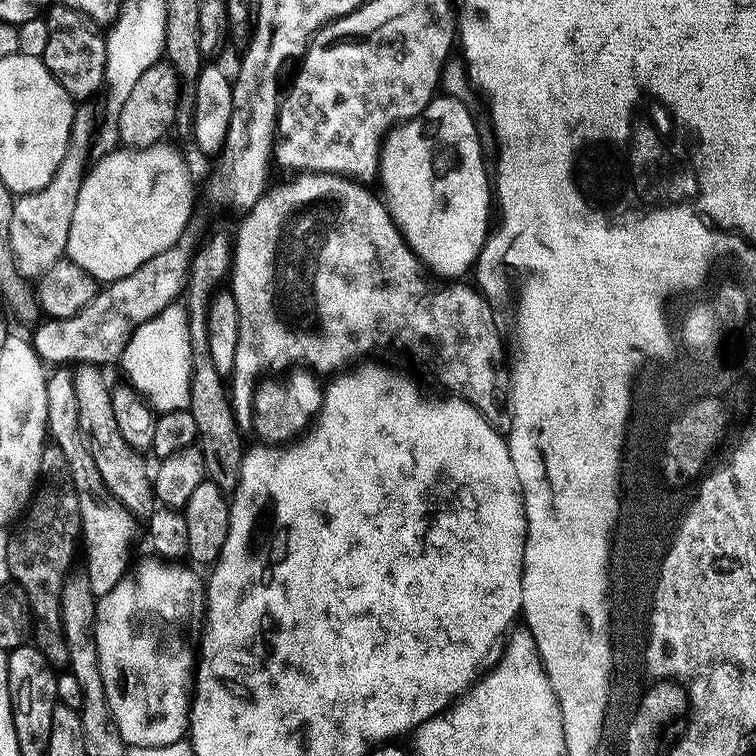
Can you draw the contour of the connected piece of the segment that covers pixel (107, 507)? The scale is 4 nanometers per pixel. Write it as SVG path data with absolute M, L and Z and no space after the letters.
M60 366L48 377L46 386L48 434L51 443L60 447L62 454L66 454L66 466L70 466L70 478L80 503L82 546L88 550L86 575L92 592L99 598L110 594L110 590L114 590L114 586L129 571L130 561L133 559L132 543L136 540L138 516L112 493L102 480L102 474L98 472L92 451L88 449L88 442L80 430L78 398L74 395L72 373L71 367Z

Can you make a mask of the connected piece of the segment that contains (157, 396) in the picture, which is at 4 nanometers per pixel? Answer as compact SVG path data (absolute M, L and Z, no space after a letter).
M161 314L150 318L142 326L134 330L130 342L124 347L122 365L132 378L131 383L148 401L157 413L169 412L178 408L187 408L190 402L190 386L192 382L192 335L187 315L172 316Z

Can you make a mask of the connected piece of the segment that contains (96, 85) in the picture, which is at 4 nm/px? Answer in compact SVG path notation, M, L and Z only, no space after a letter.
M56 2L47 9L46 19L50 38L46 41L43 54L44 65L54 74L54 78L72 96L73 101L84 102L96 91L105 87L104 71L108 57L108 45L103 35L99 36L97 29L79 12L67 8L62 2Z

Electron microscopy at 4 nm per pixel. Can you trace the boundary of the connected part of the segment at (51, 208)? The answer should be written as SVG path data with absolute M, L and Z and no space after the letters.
M84 102L79 105L72 119L72 133L68 142L66 156L62 158L62 164L46 182L46 186L37 192L25 192L15 197L12 205L12 217L10 218L10 238L12 250L16 255L16 264L25 277L39 277L54 262L65 259L68 250L68 239L70 238L70 222L74 222L74 206L78 206L78 194L84 181L85 175L90 167L90 153L94 137L94 122L92 126L91 103Z

